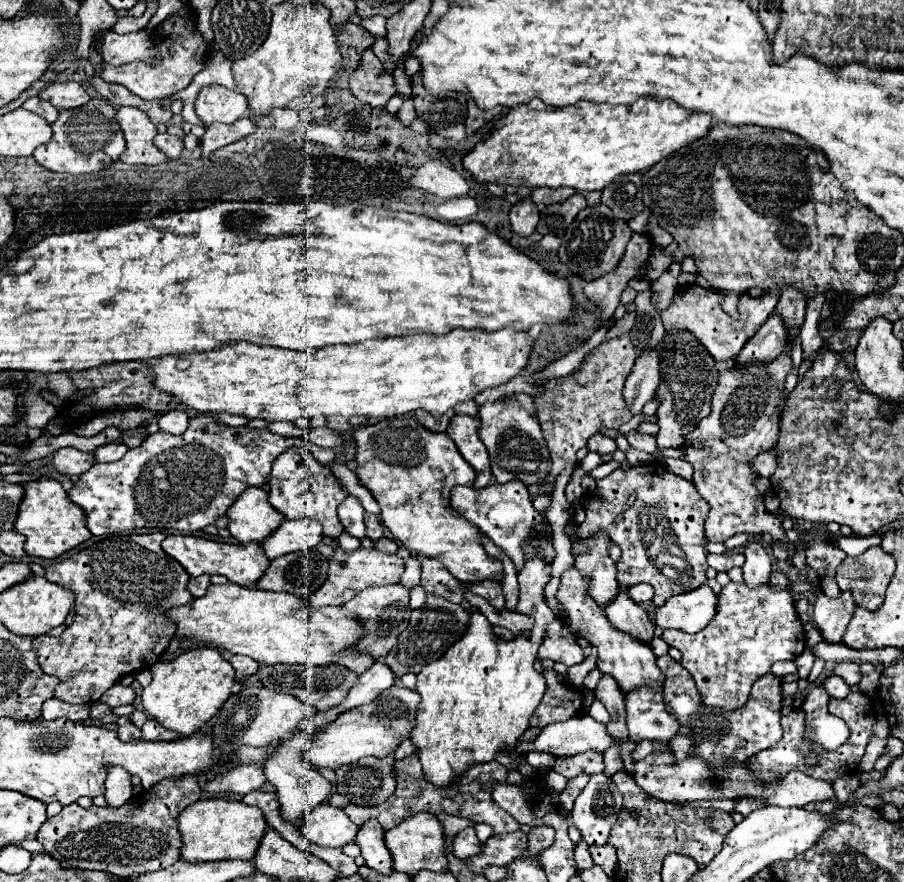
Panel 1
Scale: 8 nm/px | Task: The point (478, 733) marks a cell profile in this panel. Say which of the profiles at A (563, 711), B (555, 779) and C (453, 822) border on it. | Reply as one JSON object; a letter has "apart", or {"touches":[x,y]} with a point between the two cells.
{"A":{"touches":[540,700]},"B":"apart","C":"apart"}

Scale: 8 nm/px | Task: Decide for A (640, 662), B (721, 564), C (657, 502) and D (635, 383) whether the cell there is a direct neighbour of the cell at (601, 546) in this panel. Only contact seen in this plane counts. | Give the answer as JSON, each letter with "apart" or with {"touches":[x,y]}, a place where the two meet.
{"A":{"touches":[588,588]},"B":"apart","C":{"touches":[597,533]},"D":"apart"}

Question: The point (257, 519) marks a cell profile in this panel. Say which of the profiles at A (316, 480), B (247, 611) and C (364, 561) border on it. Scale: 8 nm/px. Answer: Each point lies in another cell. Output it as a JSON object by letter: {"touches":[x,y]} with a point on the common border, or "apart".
{"A":{"touches":[273,506]},"B":"apart","C":"apart"}

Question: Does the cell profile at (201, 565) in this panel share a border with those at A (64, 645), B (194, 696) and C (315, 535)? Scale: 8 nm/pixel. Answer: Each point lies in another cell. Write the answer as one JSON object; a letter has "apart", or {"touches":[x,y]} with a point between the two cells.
{"A":{"touches":[174,558]},"B":"apart","C":{"touches":[264,552]}}

